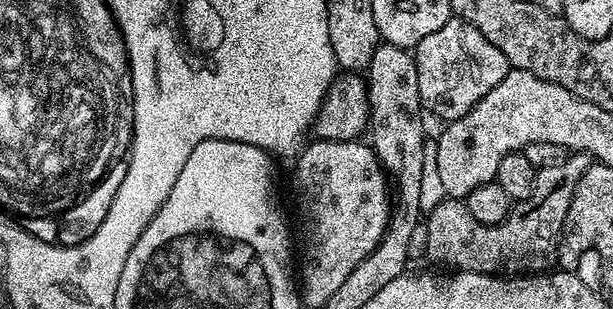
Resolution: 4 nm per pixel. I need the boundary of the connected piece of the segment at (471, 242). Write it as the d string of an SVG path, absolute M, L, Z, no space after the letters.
M575 152L567 155L560 166L548 166L538 169L536 174L535 189L546 188L546 224L538 220L534 212L526 212L527 205L522 202L515 203L510 212L504 218L504 222L499 224L481 224L468 214L465 203L458 198L447 198L442 200L425 217L424 223L427 226L428 238L426 253L427 257L432 258L438 264L443 264L443 269L453 270L454 272L488 272L491 274L534 274L538 268L538 232L546 228L546 256L550 262L558 259L558 240L562 236L564 218L568 218L568 206L572 204L572 194L580 182L583 174L590 169L592 158L586 152Z

